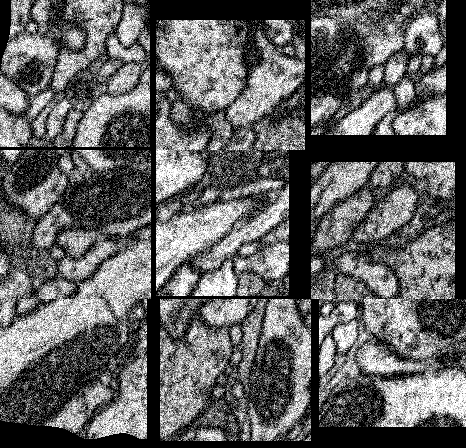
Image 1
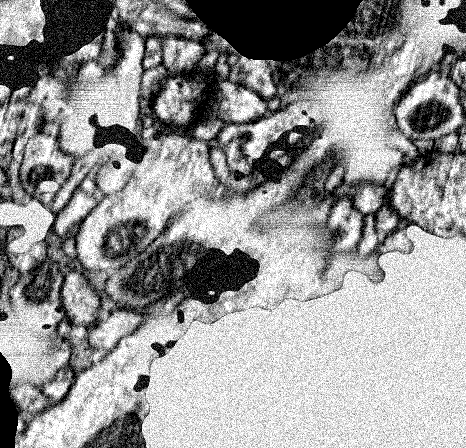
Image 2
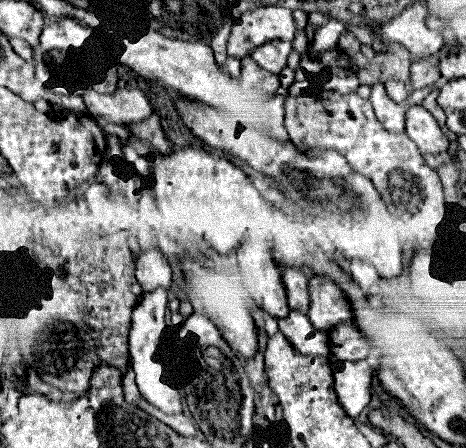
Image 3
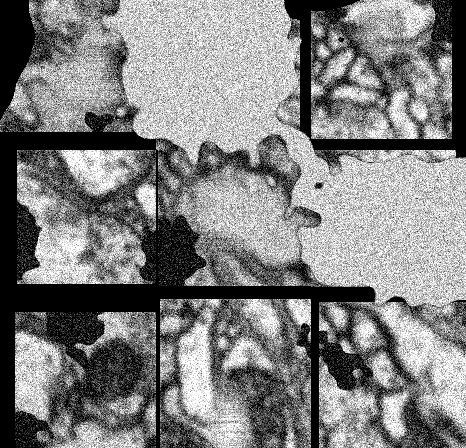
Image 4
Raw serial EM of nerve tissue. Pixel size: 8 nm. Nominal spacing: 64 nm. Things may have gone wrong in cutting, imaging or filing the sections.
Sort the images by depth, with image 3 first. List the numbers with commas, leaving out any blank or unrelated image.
3, 4, 2, 1

